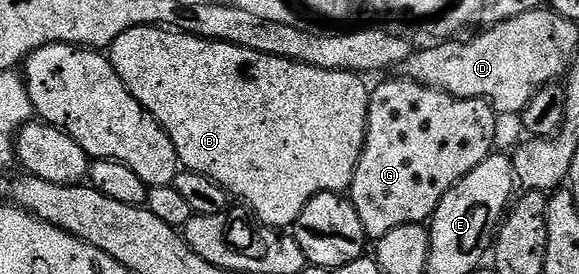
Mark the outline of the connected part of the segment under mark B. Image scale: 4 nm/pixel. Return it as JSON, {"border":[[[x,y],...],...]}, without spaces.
{"border":[[[170,28],[125,30],[121,38],[111,43],[109,59],[113,70],[117,70],[121,82],[125,82],[129,94],[133,94],[133,98],[137,98],[141,107],[167,131],[179,155],[180,165],[188,172],[205,174],[205,178],[217,182],[234,199],[236,196],[237,199],[244,200],[248,204],[246,207],[250,209],[258,223],[269,228],[290,229],[298,221],[301,210],[305,210],[307,203],[317,194],[322,192],[343,194],[350,189],[351,180],[355,176],[355,168],[359,165],[359,159],[363,153],[363,143],[367,137],[369,88],[368,85],[363,85],[362,75],[353,72],[321,70],[308,64],[298,64],[296,60],[261,54],[257,50],[245,50],[241,46],[206,40],[200,36],[190,36],[188,32],[177,32]]]}

